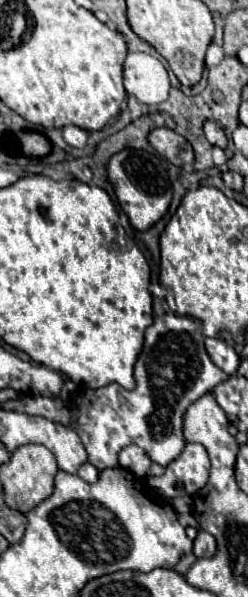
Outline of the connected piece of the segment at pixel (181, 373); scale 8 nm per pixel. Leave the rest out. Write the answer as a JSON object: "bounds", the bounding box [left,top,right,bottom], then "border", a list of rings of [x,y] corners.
{"bounds":[67,312,229,470],"border":[[[173,312],[155,316],[155,322],[145,330],[145,344],[135,362],[135,390],[123,390],[117,384],[97,390],[81,386],[71,396],[67,402],[71,428],[79,434],[89,454],[89,462],[97,470],[115,468],[117,454],[129,444],[143,448],[151,460],[161,466],[167,466],[181,454],[185,446],[185,410],[211,392],[219,382],[229,378],[229,374],[211,362],[203,340],[201,322],[195,318]]]}

